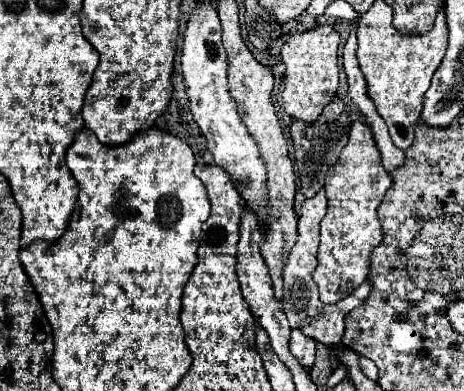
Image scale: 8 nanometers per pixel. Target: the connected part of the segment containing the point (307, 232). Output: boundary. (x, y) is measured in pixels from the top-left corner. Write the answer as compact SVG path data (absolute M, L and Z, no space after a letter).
M321 189L313 199L309 197L305 203L303 203L303 209L301 209L301 215L299 215L299 237L297 237L297 243L293 245L291 253L289 253L289 261L285 265L285 271L283 271L283 281L285 281L285 293L283 293L283 309L285 309L285 315L289 319L289 325L291 329L299 327L307 337L331 347L331 345L339 345L341 337L343 337L343 317L355 309L357 305L361 305L367 295L371 293L371 281L367 279L363 285L359 285L349 297L341 299L339 303L335 305L323 305L319 301L319 295L317 295L317 285L313 283L311 279L311 273L313 269L317 267L317 247L319 247L319 223L323 219L327 211L327 197L325 197L325 189Z

